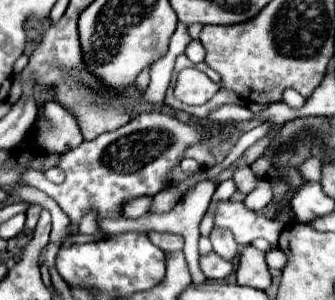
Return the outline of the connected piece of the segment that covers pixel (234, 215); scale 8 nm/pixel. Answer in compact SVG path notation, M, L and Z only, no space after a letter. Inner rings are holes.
M231 199L213 203L211 211L213 211L215 227L229 229L239 245L251 245L255 239L263 237L273 247L277 247L277 239L283 225L277 223L275 219L269 221L263 215L245 209L241 201L231 201Z

